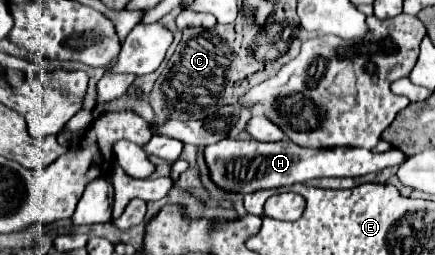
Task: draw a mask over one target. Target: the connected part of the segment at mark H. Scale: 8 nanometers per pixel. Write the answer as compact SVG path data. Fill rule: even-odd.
M225 138L205 148L205 160L211 170L213 180L229 192L249 194L261 188L279 188L291 186L295 182L307 182L313 178L325 176L363 176L369 172L379 172L387 166L399 166L409 156L397 148L389 148L387 152L371 152L365 148L303 148L291 140L281 142L257 142L257 140L233 140Z

